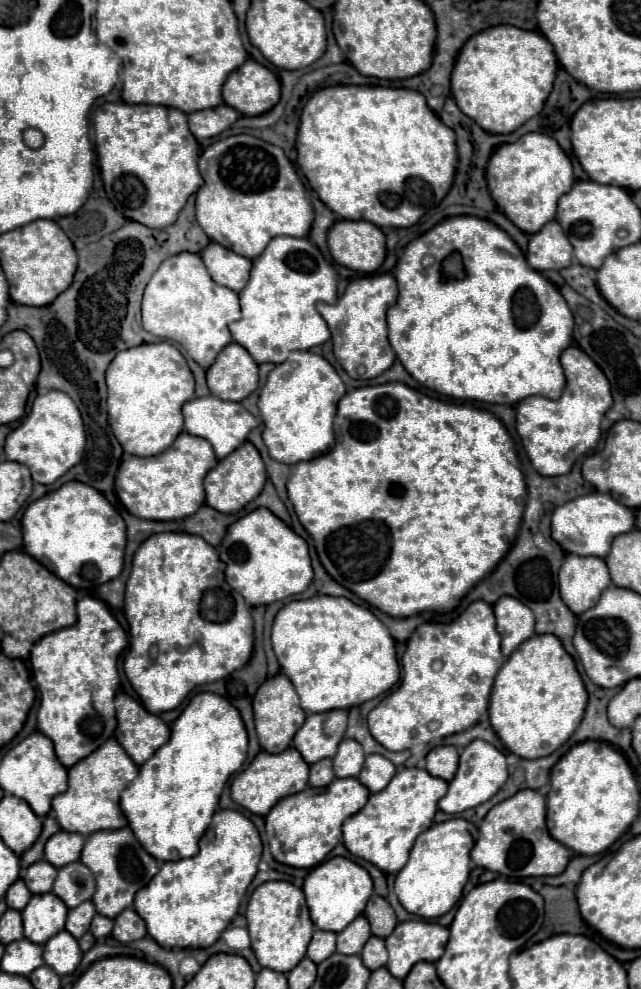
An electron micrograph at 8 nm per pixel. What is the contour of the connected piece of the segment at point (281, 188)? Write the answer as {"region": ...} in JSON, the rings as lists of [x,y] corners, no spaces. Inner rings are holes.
{"region":[[[232,135],[222,141],[212,143],[200,157],[200,173],[204,187],[196,193],[196,219],[210,241],[234,249],[234,253],[256,259],[262,255],[270,239],[278,235],[306,237],[314,219],[312,203],[306,199],[304,185],[288,161],[284,151],[276,145],[270,145],[252,135]]]}

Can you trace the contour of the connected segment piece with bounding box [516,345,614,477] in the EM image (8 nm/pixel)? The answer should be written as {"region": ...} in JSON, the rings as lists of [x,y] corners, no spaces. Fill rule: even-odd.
{"region":[[[576,345],[568,347],[562,353],[562,367],[568,383],[560,399],[550,401],[546,397],[526,397],[526,401],[516,405],[516,431],[522,437],[522,445],[534,469],[544,477],[570,473],[576,459],[596,447],[602,433],[602,419],[614,403],[602,369],[598,369],[582,349]]]}

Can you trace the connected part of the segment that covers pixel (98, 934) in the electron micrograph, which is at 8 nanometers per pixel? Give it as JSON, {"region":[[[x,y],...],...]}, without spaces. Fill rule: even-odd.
{"region":[[[96,915],[92,925],[90,925],[90,933],[96,937],[96,939],[102,939],[102,937],[108,937],[110,931],[112,931],[112,925],[114,921],[108,919],[108,917],[102,917],[102,915]]]}

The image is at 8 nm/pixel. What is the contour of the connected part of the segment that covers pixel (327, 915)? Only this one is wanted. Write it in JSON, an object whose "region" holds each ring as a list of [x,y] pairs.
{"region":[[[332,857],[314,867],[304,879],[304,895],[310,909],[310,919],[316,929],[340,933],[356,917],[364,913],[364,907],[372,895],[372,879],[368,871],[344,857]]]}

